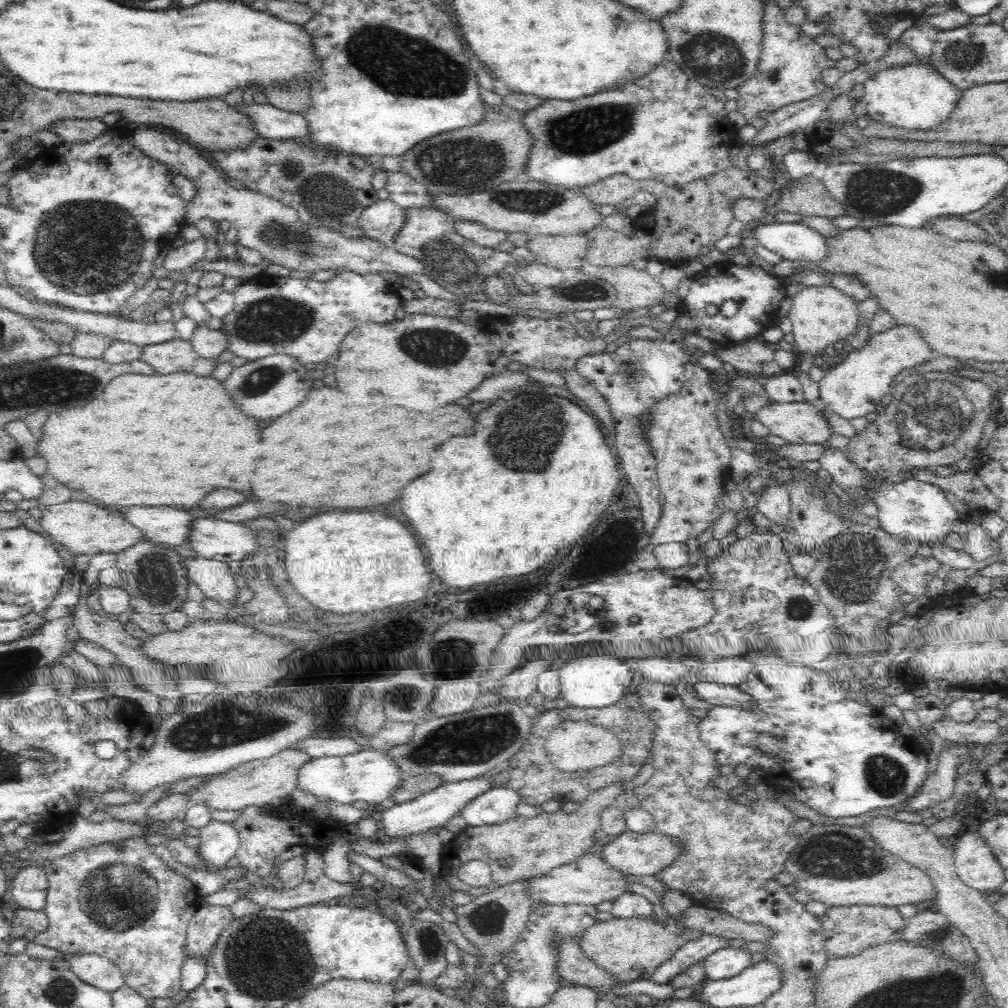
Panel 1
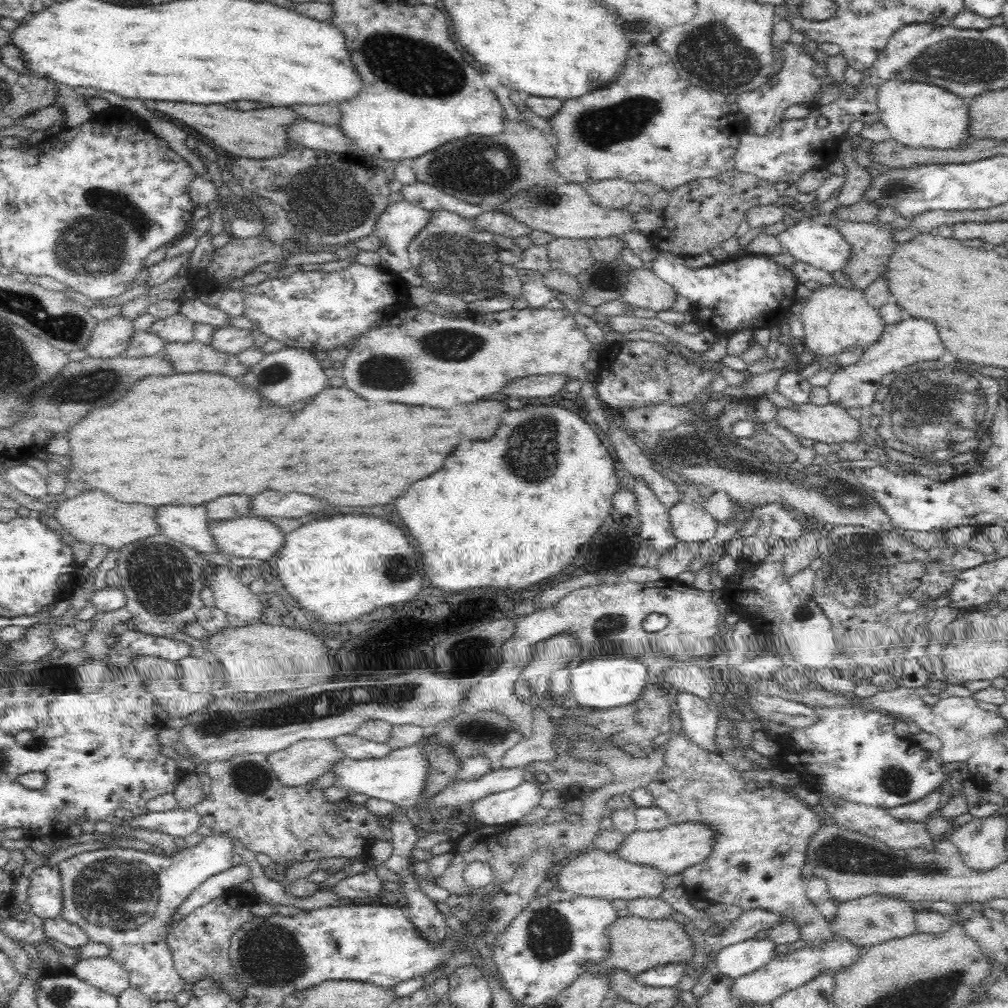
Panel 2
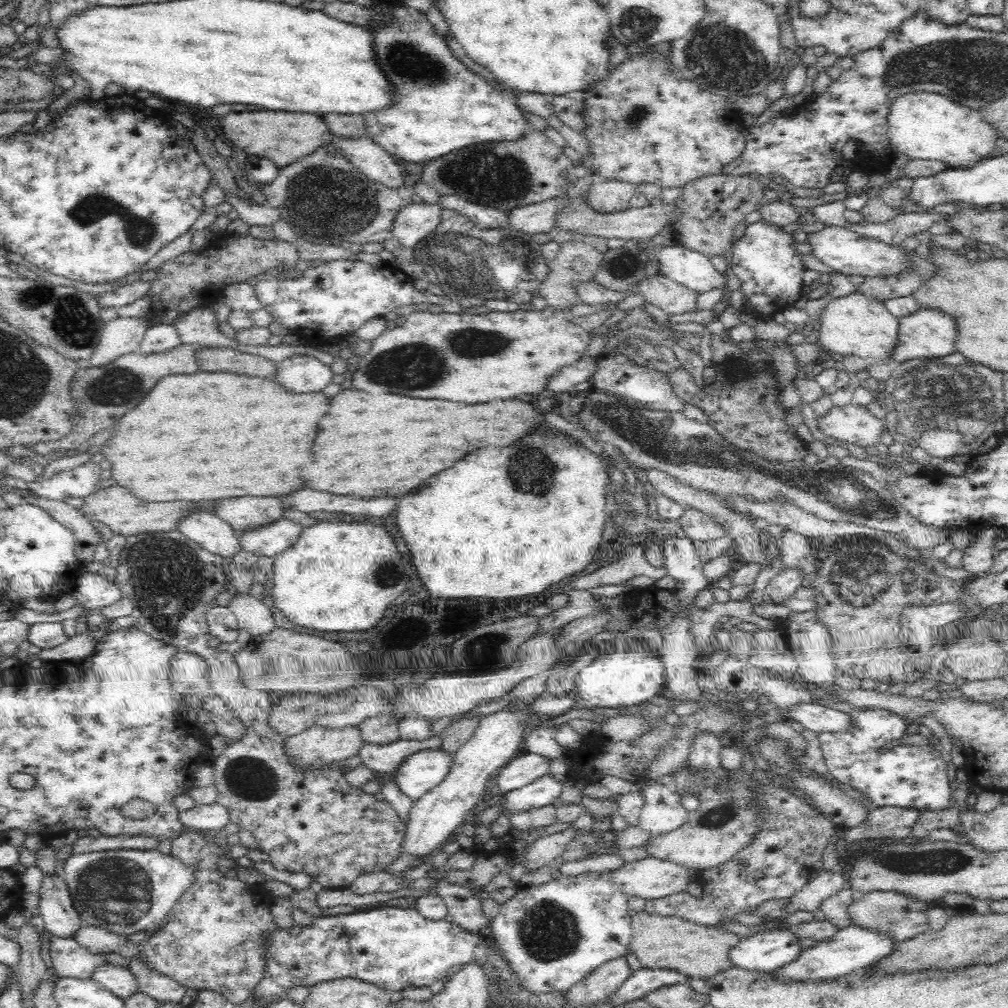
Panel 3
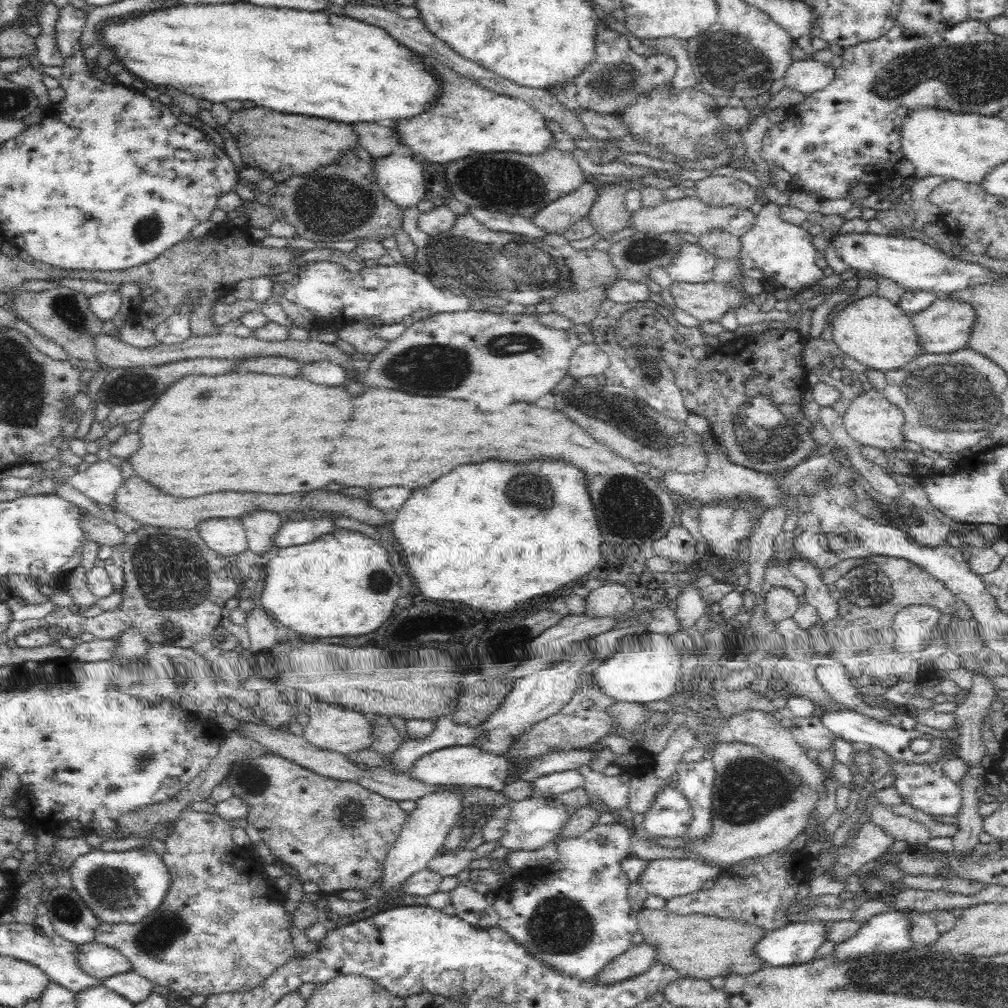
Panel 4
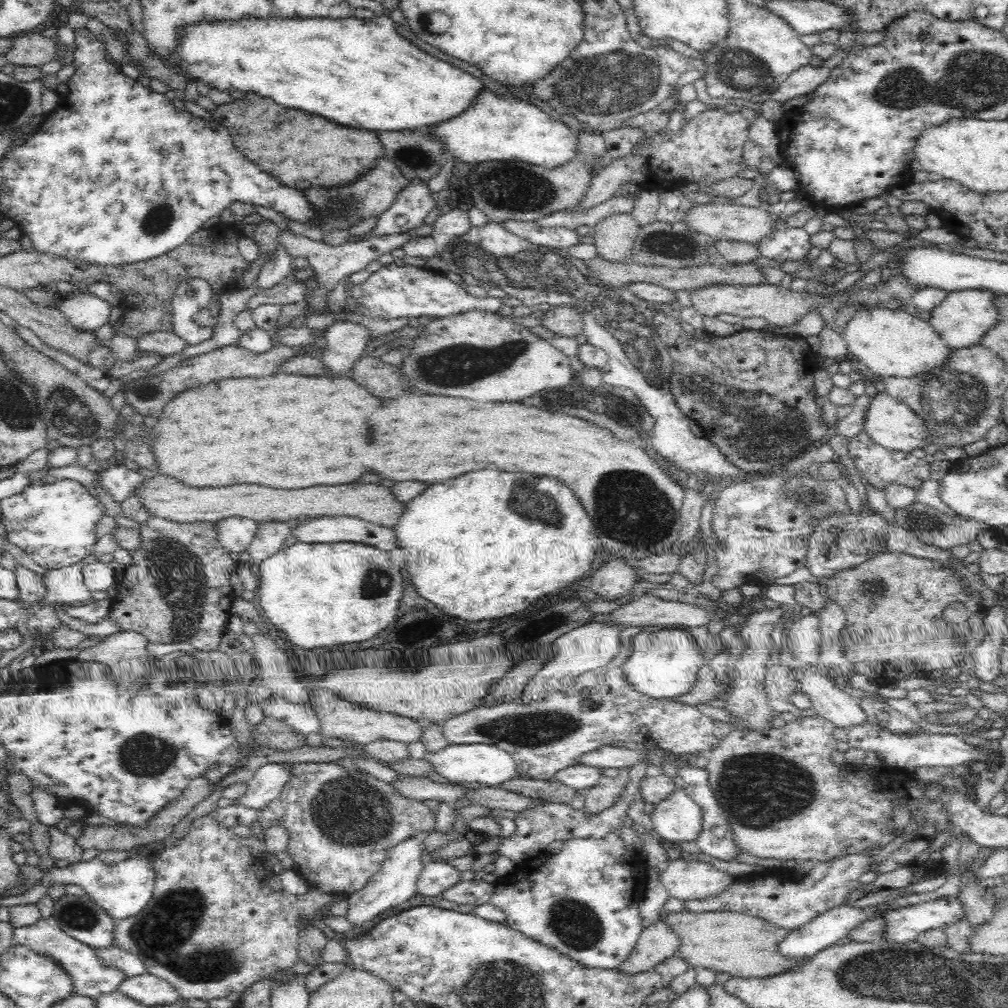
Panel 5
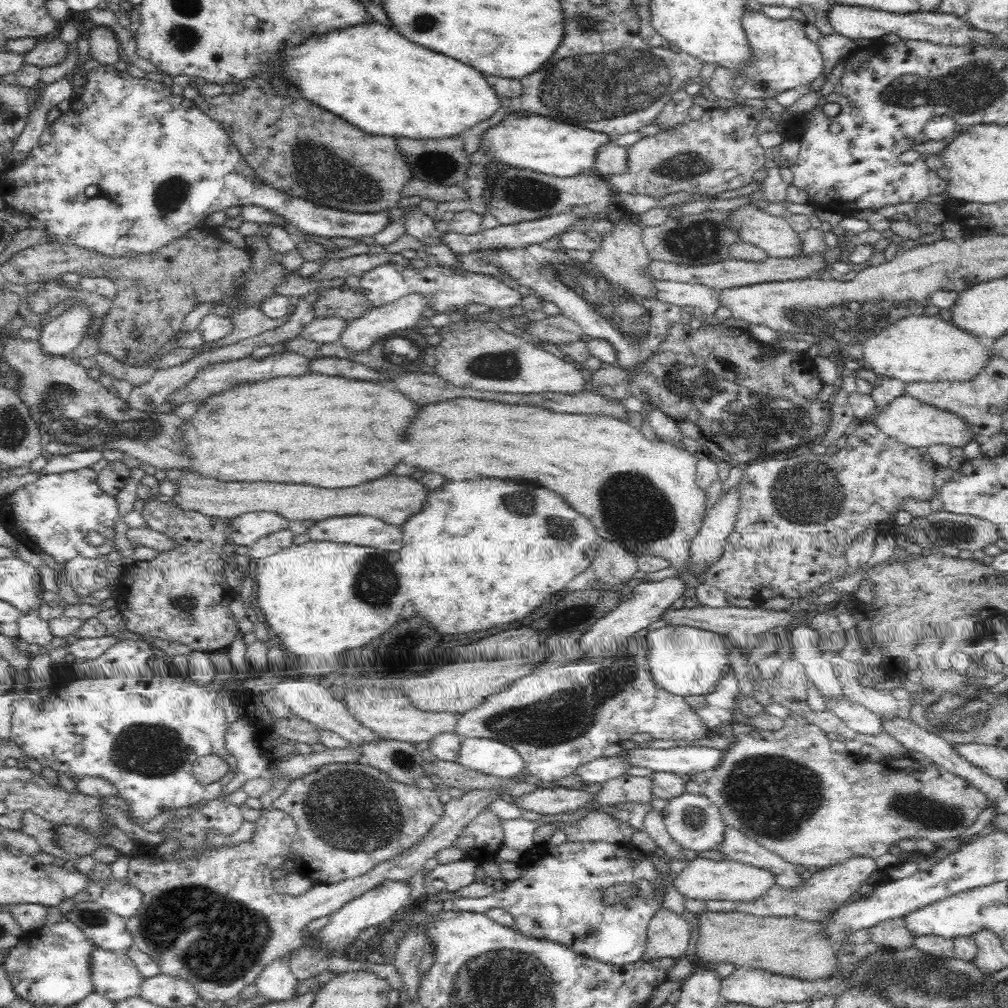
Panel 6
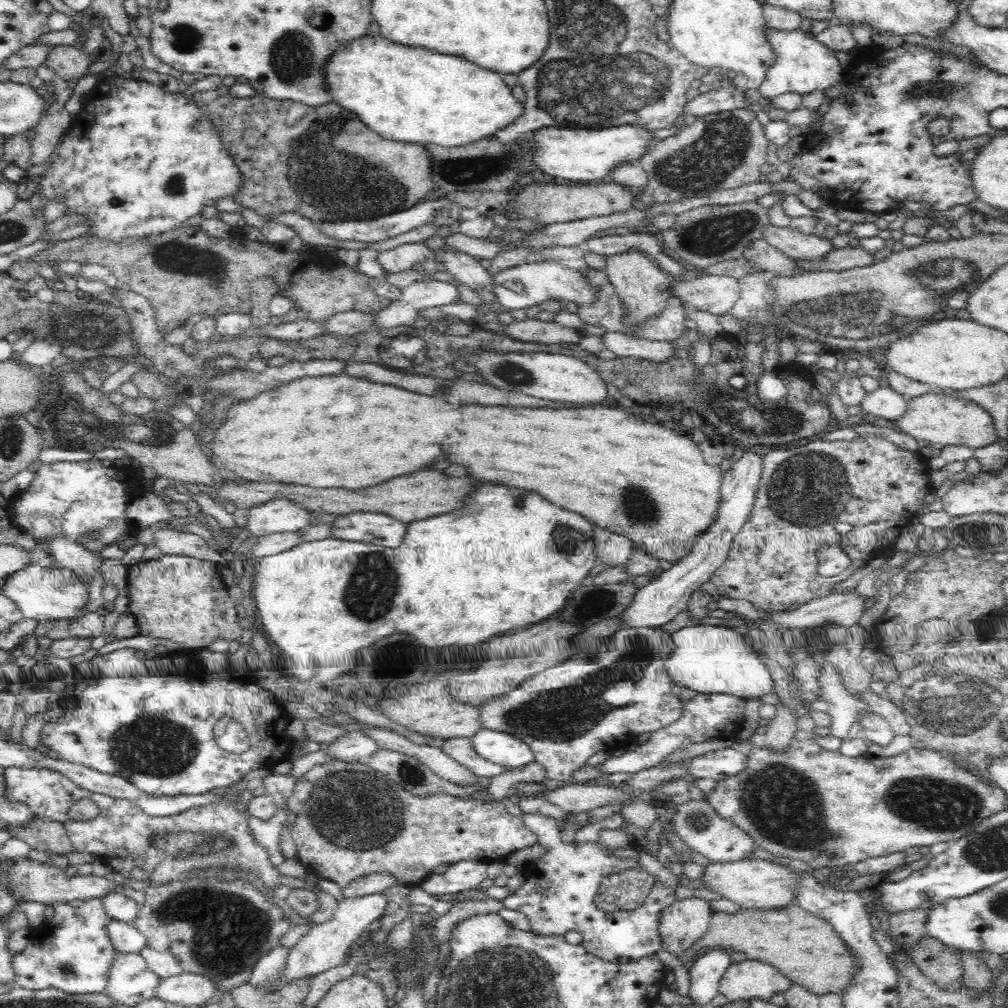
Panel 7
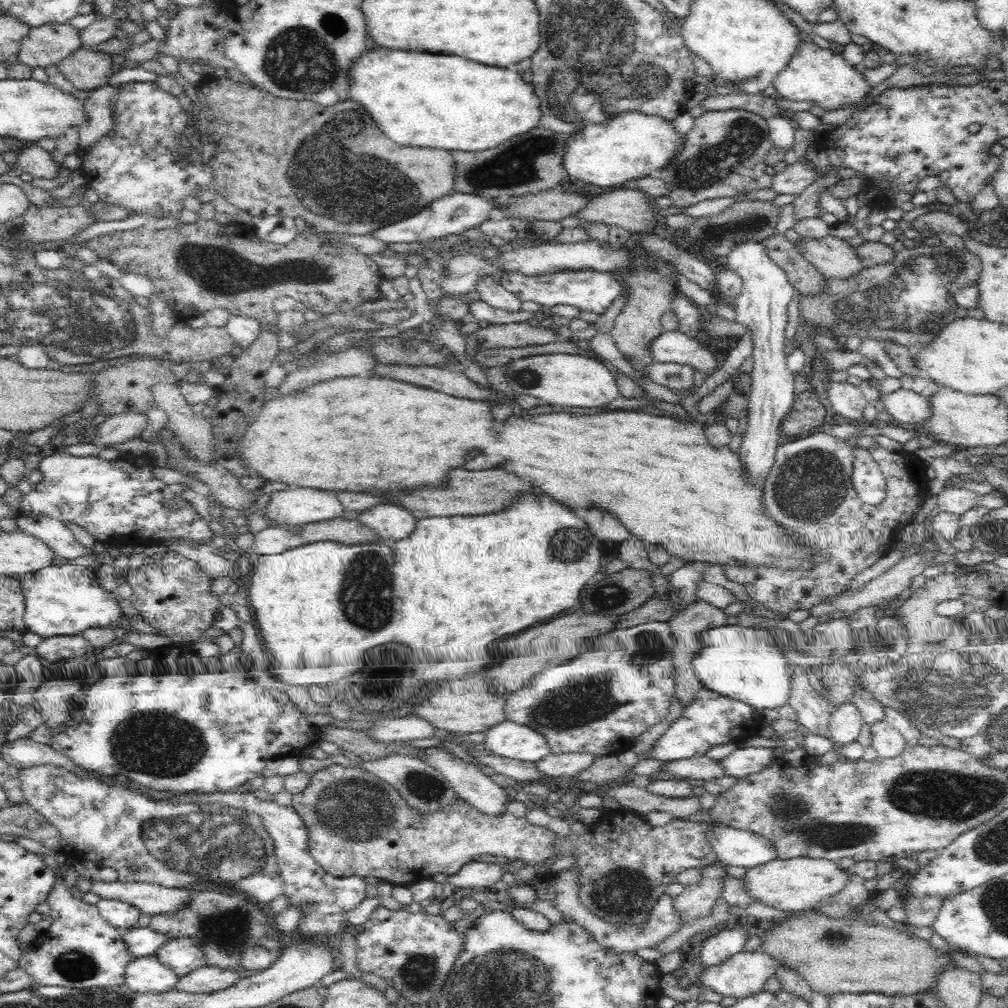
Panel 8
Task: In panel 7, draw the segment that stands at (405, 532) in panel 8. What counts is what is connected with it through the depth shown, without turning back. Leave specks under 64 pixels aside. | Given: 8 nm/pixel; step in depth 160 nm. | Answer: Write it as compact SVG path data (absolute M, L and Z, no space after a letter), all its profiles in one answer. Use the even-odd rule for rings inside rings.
M355 512L336 518L330 529L333 539L397 549L405 537L406 525L402 521L379 512Z

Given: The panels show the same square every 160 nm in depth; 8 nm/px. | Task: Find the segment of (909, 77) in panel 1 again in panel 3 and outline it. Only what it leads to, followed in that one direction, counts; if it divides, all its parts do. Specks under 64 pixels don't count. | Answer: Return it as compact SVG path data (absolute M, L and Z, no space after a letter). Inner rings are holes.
M906 92L890 100L887 116L889 143L912 160L941 160L950 169L972 168L988 158L998 135L977 109L956 104L936 92Z

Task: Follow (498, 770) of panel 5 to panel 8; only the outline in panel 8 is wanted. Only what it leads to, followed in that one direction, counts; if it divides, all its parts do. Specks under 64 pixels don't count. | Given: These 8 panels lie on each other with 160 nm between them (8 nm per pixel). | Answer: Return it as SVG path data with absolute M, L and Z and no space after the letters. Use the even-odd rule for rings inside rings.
M502 721L484 732L484 748L492 755L536 762L548 755L546 739L532 728Z

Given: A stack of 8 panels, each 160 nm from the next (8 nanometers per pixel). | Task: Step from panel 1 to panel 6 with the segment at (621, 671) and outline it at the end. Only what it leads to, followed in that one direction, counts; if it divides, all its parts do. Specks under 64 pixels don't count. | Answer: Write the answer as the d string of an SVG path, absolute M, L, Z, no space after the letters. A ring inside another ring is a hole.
M666 624L648 631L644 640L649 644L646 667L650 669L654 685L664 692L683 697L707 695L715 691L726 673L732 671L726 658L731 645L727 637L714 632Z

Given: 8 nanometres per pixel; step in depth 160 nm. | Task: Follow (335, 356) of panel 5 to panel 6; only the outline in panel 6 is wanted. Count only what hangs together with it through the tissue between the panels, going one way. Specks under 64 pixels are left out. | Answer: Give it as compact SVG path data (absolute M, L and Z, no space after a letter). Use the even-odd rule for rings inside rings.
M412 293L403 296L401 299L395 300L386 306L373 308L370 312L364 313L360 318L352 321L346 321L346 328L342 330L338 344L342 346L349 355L362 354L366 350L370 350L378 340L396 332L396 330L404 330L415 326L418 319L421 318L422 310L430 304L430 297Z

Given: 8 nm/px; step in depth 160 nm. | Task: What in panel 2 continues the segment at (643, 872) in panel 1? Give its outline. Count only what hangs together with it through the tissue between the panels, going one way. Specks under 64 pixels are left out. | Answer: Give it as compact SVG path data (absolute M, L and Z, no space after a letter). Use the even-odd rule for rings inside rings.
M670 824L664 829L632 832L613 853L630 864L656 868L666 877L678 875L686 868L703 862L710 855L713 843L713 831L704 824Z

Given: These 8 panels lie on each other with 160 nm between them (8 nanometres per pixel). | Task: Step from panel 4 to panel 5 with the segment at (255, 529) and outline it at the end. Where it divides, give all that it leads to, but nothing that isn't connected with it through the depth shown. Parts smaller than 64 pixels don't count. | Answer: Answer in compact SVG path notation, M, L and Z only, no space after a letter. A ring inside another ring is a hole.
M270 520L257 524L256 534L247 548L254 563L259 563L283 548L284 538L290 528L285 522Z

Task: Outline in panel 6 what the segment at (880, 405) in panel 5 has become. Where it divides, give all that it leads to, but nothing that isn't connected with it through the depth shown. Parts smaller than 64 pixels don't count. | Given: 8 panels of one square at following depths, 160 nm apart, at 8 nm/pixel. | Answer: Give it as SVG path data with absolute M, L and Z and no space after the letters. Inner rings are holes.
M904 394L891 400L887 404L887 408L874 420L878 431L884 433L889 439L916 449L926 448L933 444L948 444L952 447L962 448L966 442L973 439L972 431L958 416L931 408Z

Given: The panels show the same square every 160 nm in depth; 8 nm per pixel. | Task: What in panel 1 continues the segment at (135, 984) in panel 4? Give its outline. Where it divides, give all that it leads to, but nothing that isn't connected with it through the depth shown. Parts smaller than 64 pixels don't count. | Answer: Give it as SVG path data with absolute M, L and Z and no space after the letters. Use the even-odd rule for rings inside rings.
M98 954L72 955L67 959L74 975L104 992L112 993L125 985L121 971L109 958Z

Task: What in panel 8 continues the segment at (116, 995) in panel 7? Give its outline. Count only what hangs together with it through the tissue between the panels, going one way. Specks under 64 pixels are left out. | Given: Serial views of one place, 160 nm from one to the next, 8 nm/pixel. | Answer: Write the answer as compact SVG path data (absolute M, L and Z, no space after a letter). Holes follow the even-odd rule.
M155 955L131 958L122 984L138 994L162 994L172 991L179 977L163 966Z

